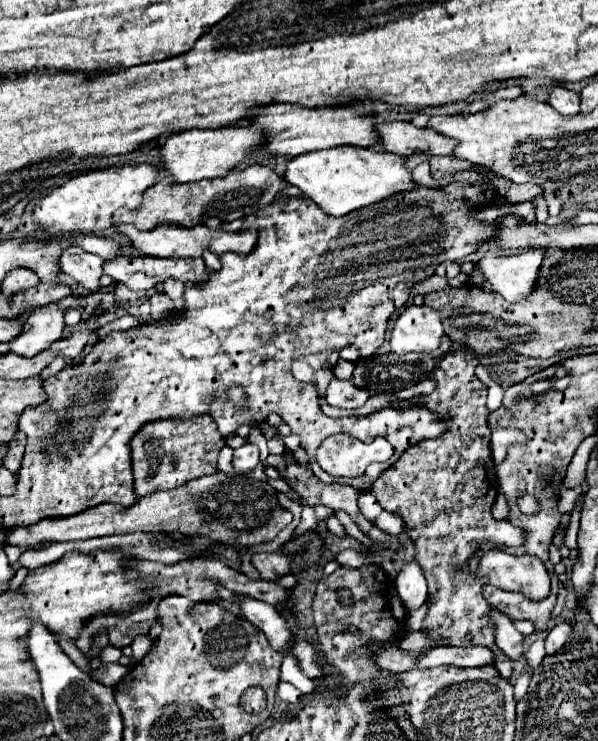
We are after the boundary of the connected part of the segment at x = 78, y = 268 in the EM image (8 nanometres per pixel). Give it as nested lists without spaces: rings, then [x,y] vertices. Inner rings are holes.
[[[67,248],[61,254],[61,270],[83,284],[91,294],[99,292],[99,278],[103,276],[103,260],[99,256],[81,252],[79,248]]]

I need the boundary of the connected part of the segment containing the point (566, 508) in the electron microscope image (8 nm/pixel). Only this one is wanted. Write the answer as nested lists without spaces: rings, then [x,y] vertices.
[[[561,486],[561,498],[559,498],[559,512],[563,514],[571,514],[575,508],[575,498],[581,494],[581,488],[575,490],[567,490],[565,486]]]

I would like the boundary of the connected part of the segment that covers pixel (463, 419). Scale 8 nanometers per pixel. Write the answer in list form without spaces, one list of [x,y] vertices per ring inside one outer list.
[[[467,350],[449,352],[433,370],[433,382],[437,384],[435,392],[419,402],[405,402],[399,406],[399,410],[425,406],[449,424],[439,438],[421,440],[415,446],[407,448],[401,458],[373,482],[371,492],[385,510],[403,518],[405,530],[415,544],[415,562],[421,566],[429,582],[429,610],[421,630],[431,638],[431,644],[423,648],[423,652],[435,646],[487,646],[493,652],[493,664],[505,662],[505,666],[495,666],[499,674],[503,678],[511,678],[513,666],[509,666],[507,654],[495,644],[495,624],[489,618],[491,606],[481,594],[481,582],[477,582],[477,578],[469,578],[469,574],[461,574],[461,570],[465,572],[467,558],[473,556],[473,552],[477,552],[479,544],[483,544],[485,540],[493,540],[503,546],[521,546],[525,540],[525,534],[519,528],[513,528],[507,520],[493,520],[491,516],[491,504],[497,496],[497,478],[491,458],[491,430],[487,426],[487,386],[475,376],[477,364],[477,356],[469,354]]]

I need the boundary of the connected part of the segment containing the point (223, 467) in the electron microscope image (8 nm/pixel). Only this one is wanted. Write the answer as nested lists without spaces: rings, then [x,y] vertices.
[[[225,446],[221,452],[219,452],[219,462],[217,462],[217,472],[225,472],[225,474],[231,474],[233,472],[233,466],[231,466],[231,456],[233,456],[233,448]]]

